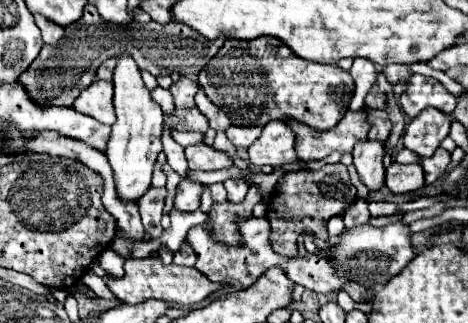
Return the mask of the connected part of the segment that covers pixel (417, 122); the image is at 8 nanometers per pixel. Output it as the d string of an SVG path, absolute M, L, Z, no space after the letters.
M428 108L408 122L402 140L408 150L424 158L434 154L434 150L448 136L448 132L450 132L450 116L436 108Z

